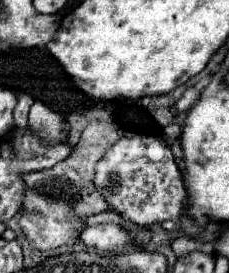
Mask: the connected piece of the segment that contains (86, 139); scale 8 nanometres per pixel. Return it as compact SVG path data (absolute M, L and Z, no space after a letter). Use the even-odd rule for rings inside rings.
M103 120L89 122L81 134L81 140L77 142L73 152L63 162L55 164L49 170L23 174L25 218L23 218L21 228L35 250L73 246L79 240L79 232L85 228L85 218L107 210L107 202L93 188L91 178L95 172L95 160L99 160L103 156L103 152L119 138L121 138L121 134L113 128L113 124L103 122Z

